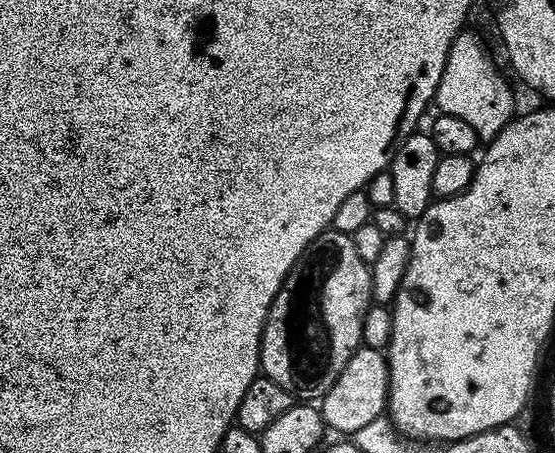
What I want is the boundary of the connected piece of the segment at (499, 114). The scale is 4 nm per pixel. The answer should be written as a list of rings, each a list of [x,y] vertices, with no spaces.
[[[469,28],[462,29],[455,36],[451,48],[447,52],[447,60],[443,64],[443,76],[439,76],[439,88],[435,99],[436,109],[442,114],[459,116],[459,120],[467,120],[471,128],[475,128],[478,139],[482,143],[492,142],[510,120],[515,117],[513,110],[513,90],[507,79],[501,75],[495,59],[489,55],[485,42]]]

